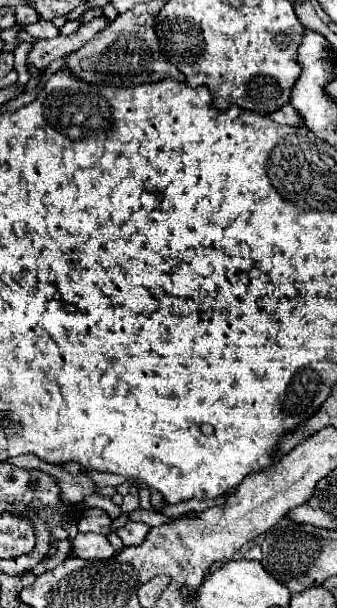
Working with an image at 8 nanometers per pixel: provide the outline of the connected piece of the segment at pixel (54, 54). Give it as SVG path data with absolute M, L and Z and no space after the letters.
M97 17L87 25L81 25L75 33L71 35L57 35L53 39L41 39L35 41L27 61L33 63L37 69L45 69L51 61L61 59L73 51L77 51L79 47L83 47L89 39L93 39L93 35L97 35L99 31L103 31L107 27L107 17Z

